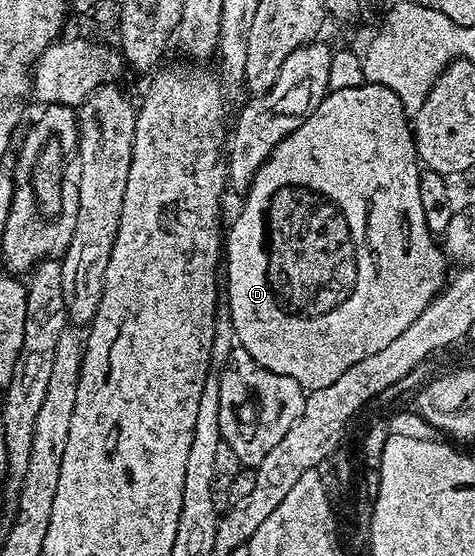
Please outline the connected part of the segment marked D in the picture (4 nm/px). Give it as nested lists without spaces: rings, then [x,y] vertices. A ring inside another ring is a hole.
[[[363,82],[362,87],[342,87],[331,90],[330,94],[326,96],[320,106],[316,109],[316,113],[312,113],[312,117],[308,117],[308,121],[304,121],[304,125],[300,125],[300,129],[296,129],[290,134],[284,142],[278,146],[277,150],[273,152],[267,159],[265,166],[257,172],[254,178],[254,184],[250,191],[247,192],[246,204],[242,207],[242,212],[234,219],[234,224],[229,224],[228,236],[226,239],[226,266],[228,265],[228,299],[230,301],[230,312],[228,318],[234,324],[237,342],[247,351],[248,354],[253,355],[258,363],[264,365],[264,369],[269,371],[279,371],[284,377],[292,377],[296,382],[301,383],[303,388],[313,389],[315,387],[327,387],[332,385],[332,381],[336,381],[336,377],[340,377],[348,369],[352,369],[352,365],[356,365],[356,361],[364,361],[364,357],[368,357],[372,353],[376,353],[380,349],[384,349],[384,345],[391,344],[396,341],[396,337],[400,337],[400,333],[404,333],[406,329],[418,317],[420,317],[423,310],[430,306],[435,295],[442,290],[444,284],[447,282],[448,274],[446,275],[446,263],[448,264],[447,256],[444,254],[443,248],[438,247],[435,236],[429,231],[428,225],[425,223],[424,208],[420,201],[420,193],[418,192],[418,181],[420,176],[420,160],[418,158],[418,150],[414,148],[414,133],[408,126],[408,114],[404,105],[400,101],[400,97],[396,92],[390,88],[384,88],[375,83]]]

